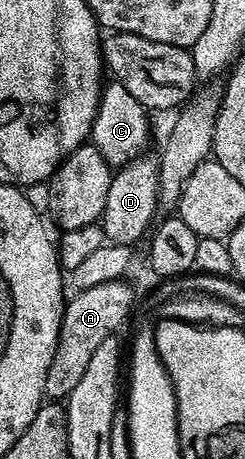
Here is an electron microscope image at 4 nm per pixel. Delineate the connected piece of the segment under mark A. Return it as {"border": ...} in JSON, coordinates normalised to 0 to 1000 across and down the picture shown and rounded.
{"border":[[[527,610],[404,617],[396,625],[322,632],[310,647],[273,654],[253,680],[249,721],[237,732],[229,773],[196,804],[184,826],[188,865],[212,874],[253,874],[286,863],[298,845],[327,834],[392,756],[424,739],[469,732],[482,715],[531,691],[531,671],[547,664],[547,630]]]}

